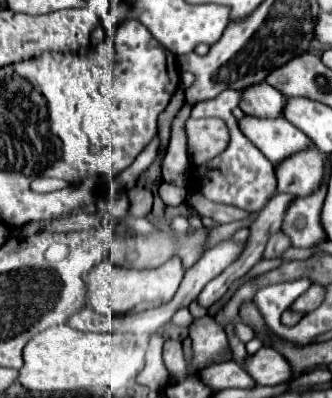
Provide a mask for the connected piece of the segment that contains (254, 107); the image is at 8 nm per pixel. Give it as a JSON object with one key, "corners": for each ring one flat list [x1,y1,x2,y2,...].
{"corners":[[262,82,244,90,240,108,254,118,280,118,284,116,284,96,274,86]]}

